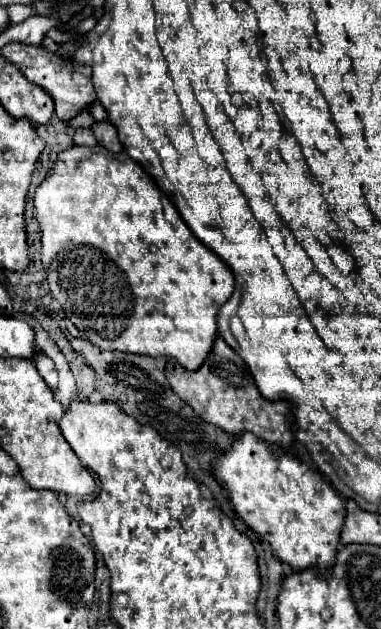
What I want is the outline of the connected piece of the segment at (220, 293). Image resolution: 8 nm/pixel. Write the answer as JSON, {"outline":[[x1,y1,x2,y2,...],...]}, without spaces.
{"outline":[[71,146,69,150,63,150,57,160,53,162,51,170,47,172,45,180,37,186,33,194,33,214,41,230,41,262,47,272,47,282,51,288,51,296,63,306,65,316,77,326,79,332,85,332,83,338,87,338,91,344,99,346,101,350,121,350,131,354,145,354,145,356,167,356,175,358,183,368,197,370,207,352,213,346,215,334,217,334,217,322,215,316,219,308,227,302,227,298,233,294,233,274,227,268,225,262,221,262,209,248,205,248,195,234,185,226,181,214,177,214,177,208,171,204,171,200,157,188,153,178,133,160,123,160,121,156,105,150,103,146]]}

